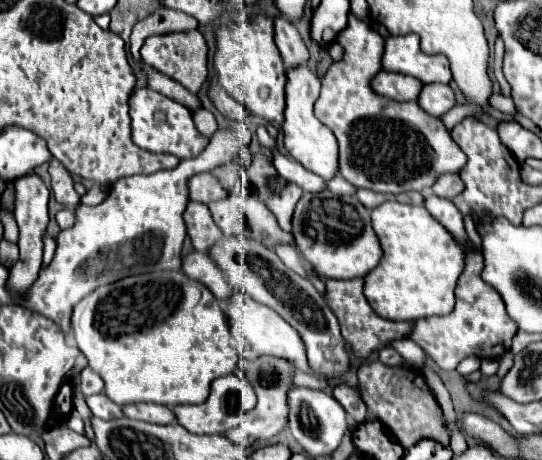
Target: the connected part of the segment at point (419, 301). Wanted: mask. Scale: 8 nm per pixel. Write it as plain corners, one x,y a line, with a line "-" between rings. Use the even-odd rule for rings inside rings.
385,202
371,212
371,224
383,250
379,264
365,276
363,292
371,308
393,322
449,314
455,306
453,290
467,250
423,206

